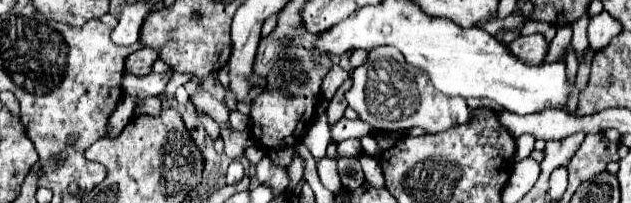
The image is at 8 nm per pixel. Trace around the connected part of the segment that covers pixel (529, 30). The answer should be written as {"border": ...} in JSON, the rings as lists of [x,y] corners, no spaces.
{"border":[[[528,21],[522,27],[522,35],[532,35],[532,33],[546,33],[548,39],[552,41],[552,37],[556,35],[556,27],[552,23],[542,23],[542,21]]]}

